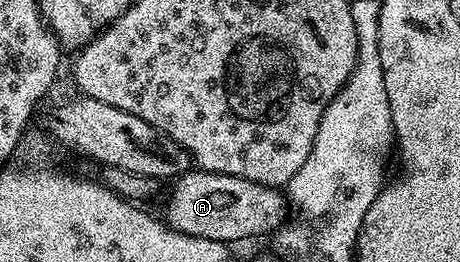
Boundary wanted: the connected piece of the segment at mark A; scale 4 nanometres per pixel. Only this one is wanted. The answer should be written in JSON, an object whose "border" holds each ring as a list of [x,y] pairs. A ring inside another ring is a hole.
{"border":[[[188,170],[172,184],[175,185],[167,196],[165,222],[173,230],[197,238],[209,238],[213,242],[231,246],[234,245],[234,240],[247,240],[250,236],[263,236],[266,232],[274,233],[289,216],[289,200],[280,189],[249,182],[245,178],[202,170]]]}

